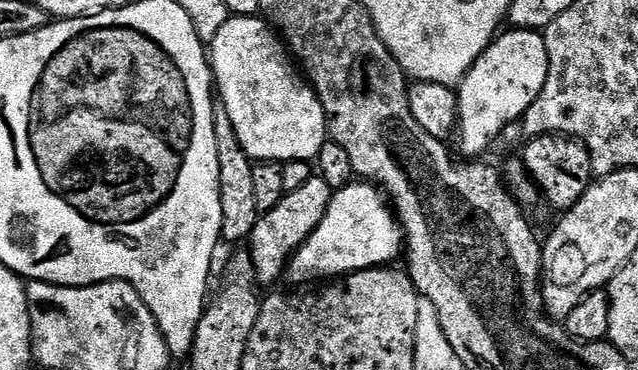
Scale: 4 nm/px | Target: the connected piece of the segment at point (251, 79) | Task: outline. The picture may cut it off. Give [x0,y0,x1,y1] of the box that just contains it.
[210,17,328,164]

